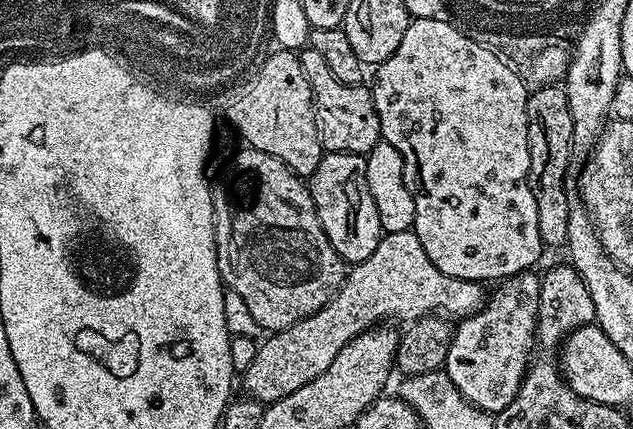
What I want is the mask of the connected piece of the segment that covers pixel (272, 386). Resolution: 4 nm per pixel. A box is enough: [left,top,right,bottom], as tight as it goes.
[242,230,486,405]

